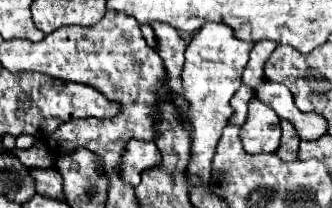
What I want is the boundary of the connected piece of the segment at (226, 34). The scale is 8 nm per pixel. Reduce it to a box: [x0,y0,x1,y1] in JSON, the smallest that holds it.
[182,24,252,184]

